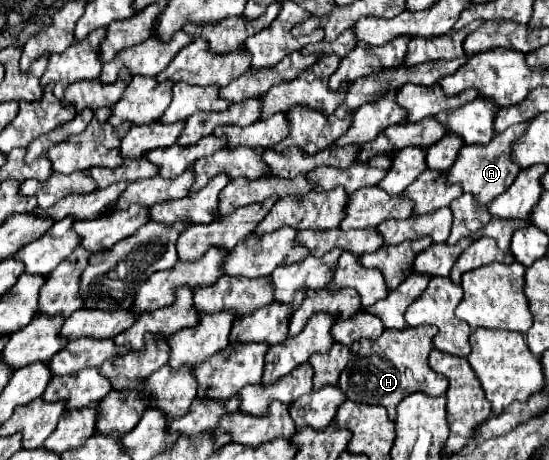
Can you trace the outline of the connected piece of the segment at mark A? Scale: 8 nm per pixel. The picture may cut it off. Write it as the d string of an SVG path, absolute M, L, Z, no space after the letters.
M515 124L511 128L507 128L505 132L497 134L487 146L463 146L459 150L459 156L453 164L453 168L447 172L447 184L461 184L463 192L473 194L477 204L487 206L493 198L497 198L499 194L503 194L515 180L515 176L519 174L519 166L511 162L509 158L509 146L511 142L515 142L517 136L521 136L521 132L527 128L527 124Z

